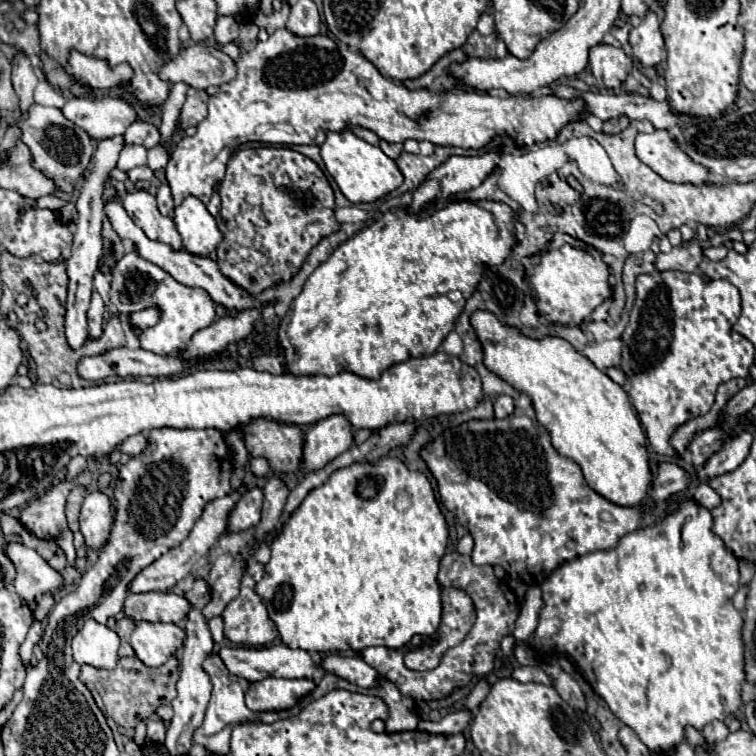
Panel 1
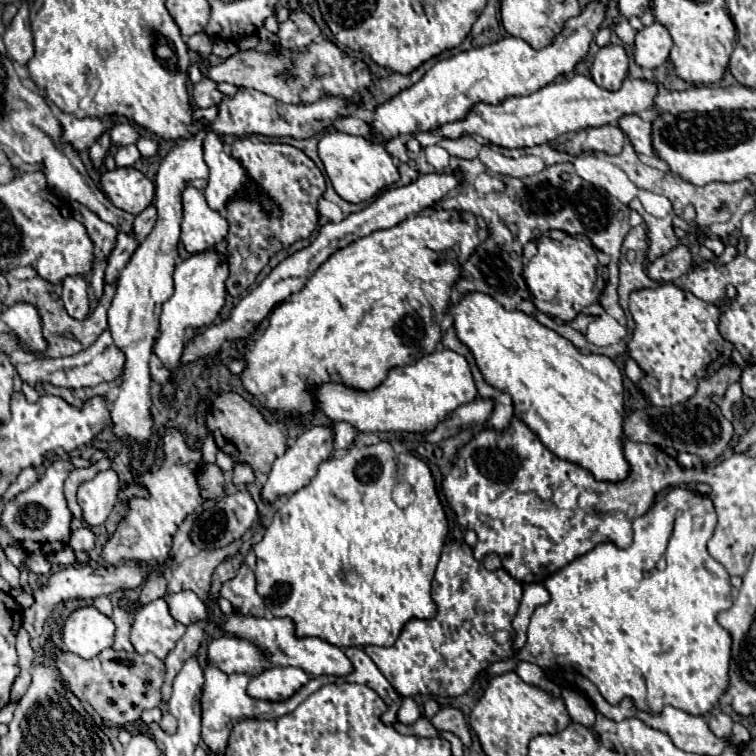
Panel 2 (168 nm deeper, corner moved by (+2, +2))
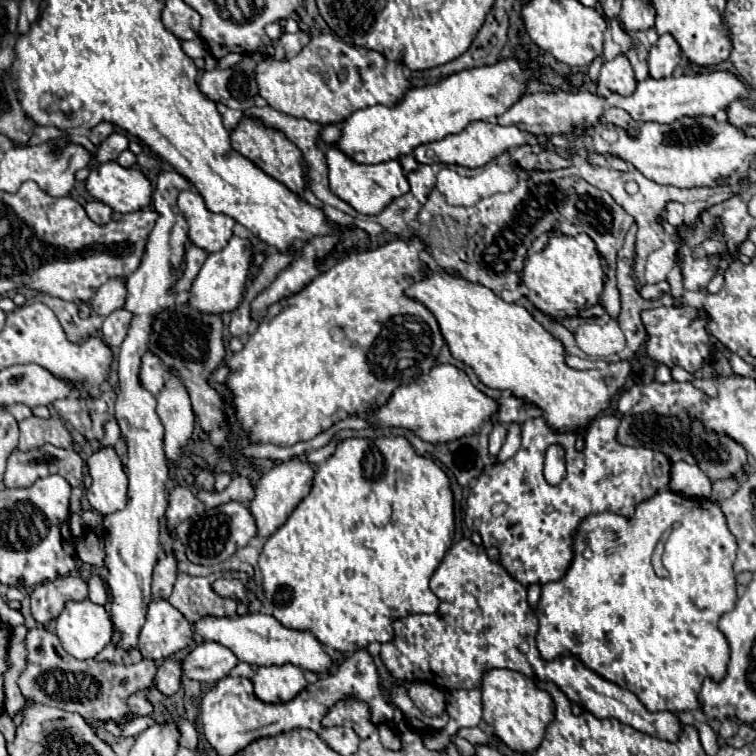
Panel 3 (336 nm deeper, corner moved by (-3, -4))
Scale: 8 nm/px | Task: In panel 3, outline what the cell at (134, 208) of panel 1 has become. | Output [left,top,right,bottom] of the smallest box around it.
[85,161,151,213]

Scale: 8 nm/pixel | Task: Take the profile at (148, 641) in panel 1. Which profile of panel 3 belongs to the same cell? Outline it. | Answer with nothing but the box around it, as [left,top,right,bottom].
[139,601,193,663]

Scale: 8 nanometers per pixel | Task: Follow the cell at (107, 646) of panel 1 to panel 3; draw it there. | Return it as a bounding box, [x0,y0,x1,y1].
[55,599,113,659]

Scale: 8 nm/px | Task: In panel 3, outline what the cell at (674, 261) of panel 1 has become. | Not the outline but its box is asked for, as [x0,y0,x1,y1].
[639,281,669,301]

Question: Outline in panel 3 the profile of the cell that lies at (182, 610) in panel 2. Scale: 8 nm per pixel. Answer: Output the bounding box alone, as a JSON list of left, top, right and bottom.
[195,613,331,673]

